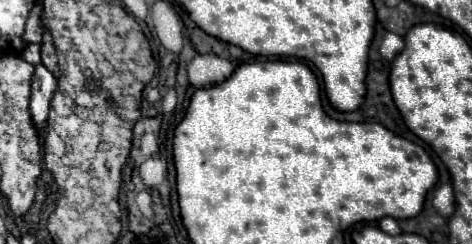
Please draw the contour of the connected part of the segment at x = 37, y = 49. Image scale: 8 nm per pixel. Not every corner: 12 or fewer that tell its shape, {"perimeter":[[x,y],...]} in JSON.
{"perimeter":[[29,45],[23,52],[24,59],[37,65],[41,63],[41,45]]}

